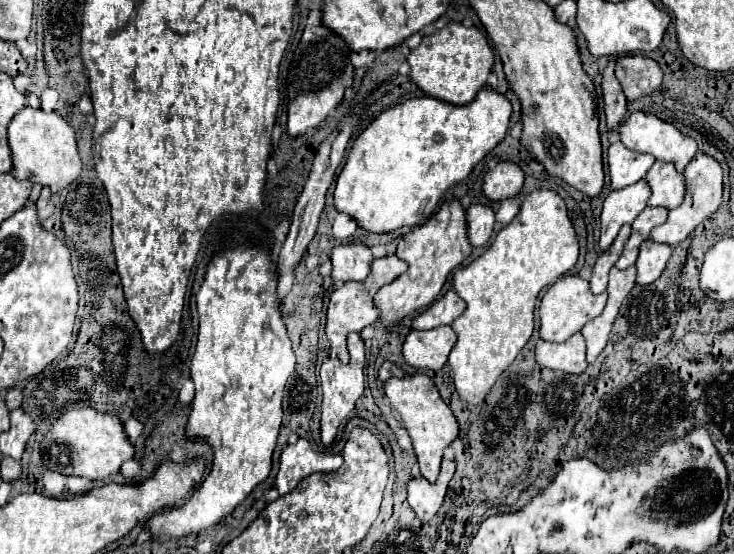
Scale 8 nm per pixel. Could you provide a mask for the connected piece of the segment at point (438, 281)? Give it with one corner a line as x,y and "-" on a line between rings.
445,200
439,210
421,226
415,226
407,232
397,244
397,256
409,264
407,272
395,278
391,284
385,284
375,294
375,304
379,306
379,320
385,326
397,324
401,318
425,310
441,292
447,276
471,254
471,244
467,238
467,220
465,210
459,200

